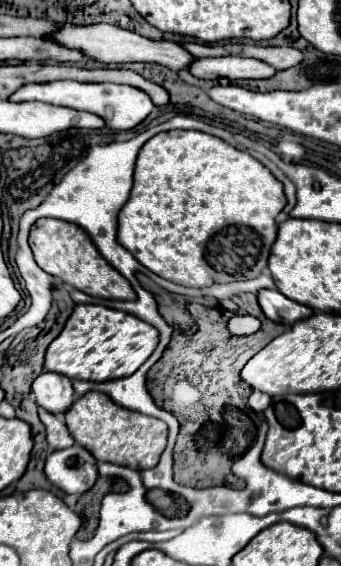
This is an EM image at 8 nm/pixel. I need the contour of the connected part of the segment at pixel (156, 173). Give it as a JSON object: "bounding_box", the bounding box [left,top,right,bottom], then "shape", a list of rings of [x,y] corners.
{"bounding_box":[118,131,286,287],"shape":[[[166,131],[158,133],[150,141],[144,143],[140,149],[138,161],[136,161],[136,171],[134,171],[134,187],[130,191],[130,197],[126,205],[122,207],[118,215],[118,241],[122,247],[126,247],[144,267],[154,271],[156,275],[174,281],[184,287],[210,287],[212,283],[232,283],[232,281],[244,281],[244,279],[254,279],[258,277],[266,267],[268,267],[268,255],[270,247],[276,241],[278,225],[276,225],[276,215],[286,207],[286,197],[284,197],[284,187],[282,183],[252,155],[238,151],[236,147],[228,145],[226,141],[202,133],[202,131]]]}

